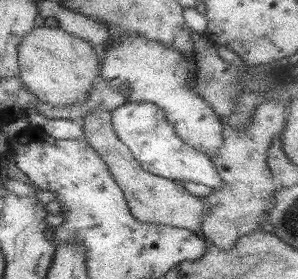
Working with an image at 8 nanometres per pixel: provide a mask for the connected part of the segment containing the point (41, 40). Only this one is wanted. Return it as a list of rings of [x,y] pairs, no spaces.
[[[58,26],[32,28],[17,47],[22,85],[37,99],[51,106],[72,106],[85,102],[96,80],[100,79],[100,58],[86,40],[67,34]]]

